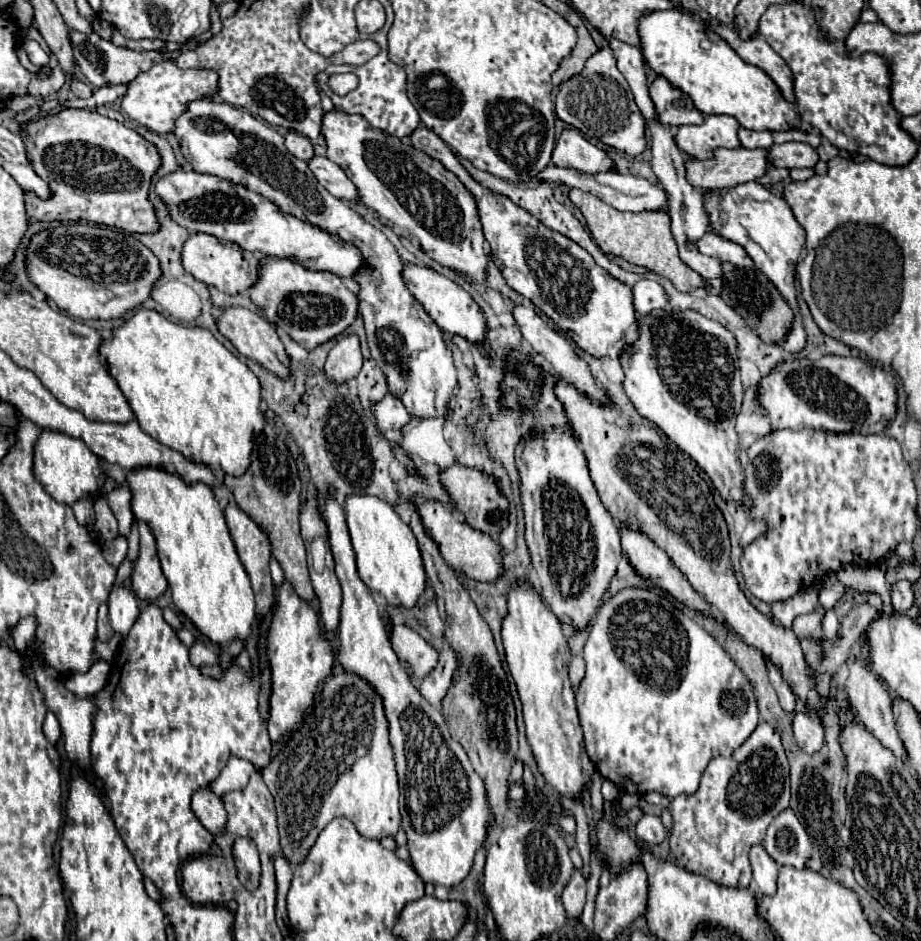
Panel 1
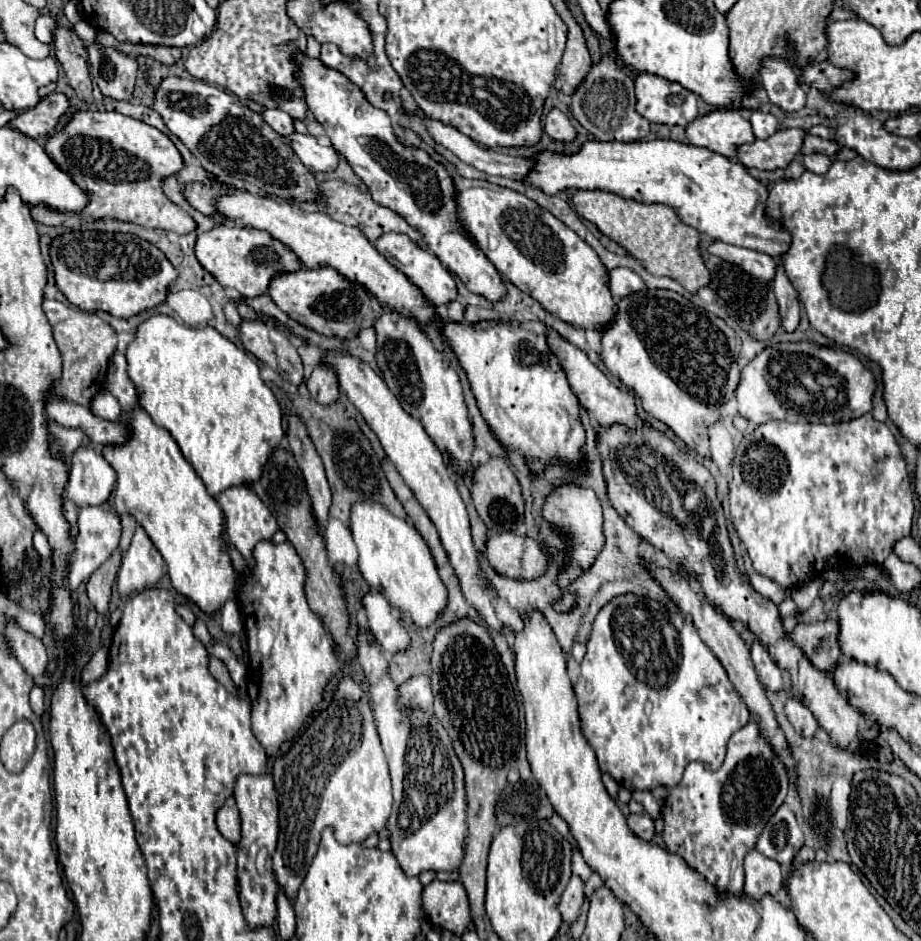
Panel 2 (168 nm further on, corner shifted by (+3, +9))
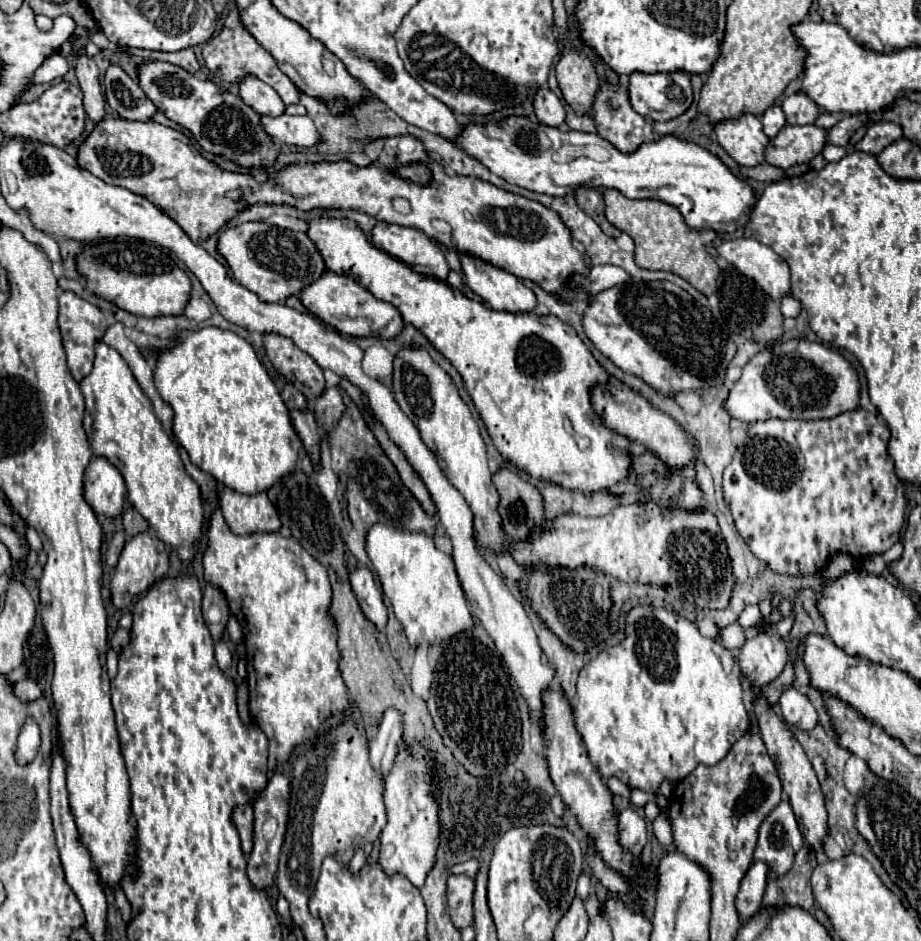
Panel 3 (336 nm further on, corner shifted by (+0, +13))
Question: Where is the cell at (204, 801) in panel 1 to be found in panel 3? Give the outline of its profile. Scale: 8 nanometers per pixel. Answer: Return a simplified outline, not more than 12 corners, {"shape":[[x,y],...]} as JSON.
{"shape":[[250,805],[234,809],[242,851],[252,851],[254,813]]}

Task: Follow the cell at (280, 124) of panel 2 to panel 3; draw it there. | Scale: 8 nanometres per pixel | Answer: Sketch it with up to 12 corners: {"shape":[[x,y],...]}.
{"shape":[[254,75],[242,77],[240,97],[256,113],[284,113],[280,95]]}

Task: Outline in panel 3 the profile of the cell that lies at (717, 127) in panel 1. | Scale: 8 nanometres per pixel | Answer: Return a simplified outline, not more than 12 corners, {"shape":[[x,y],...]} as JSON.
{"shape":[[756,115],[722,121],[718,143],[744,167],[764,163],[770,139]]}

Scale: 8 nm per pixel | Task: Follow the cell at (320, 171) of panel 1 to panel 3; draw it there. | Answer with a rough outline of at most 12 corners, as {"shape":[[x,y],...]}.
{"shape":[[260,115],[262,129],[288,145],[322,139],[308,115]]}

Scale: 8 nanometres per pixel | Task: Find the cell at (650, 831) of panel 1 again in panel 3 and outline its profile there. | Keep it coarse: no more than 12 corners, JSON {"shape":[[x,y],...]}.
{"shape":[[634,809],[618,815],[618,843],[632,855],[646,845],[646,821]]}

